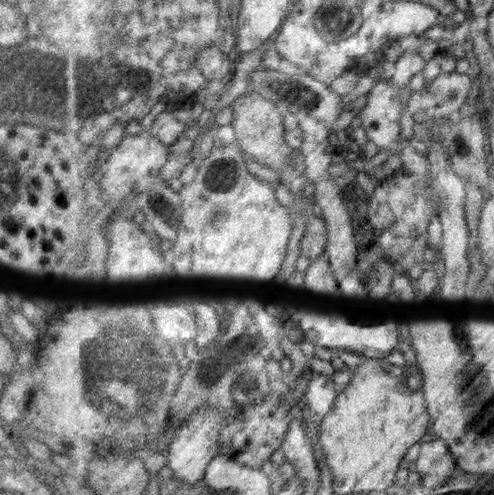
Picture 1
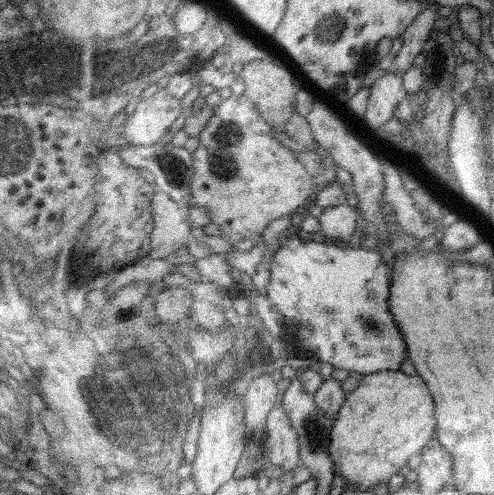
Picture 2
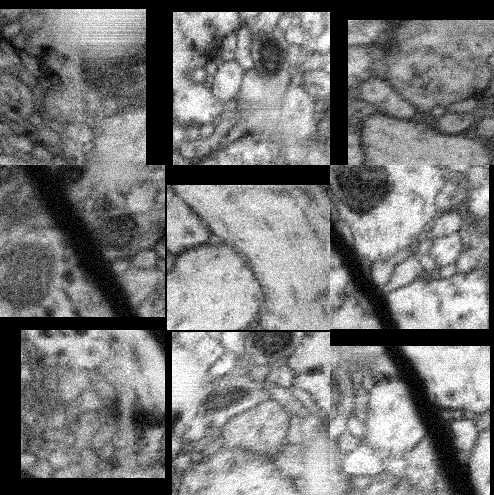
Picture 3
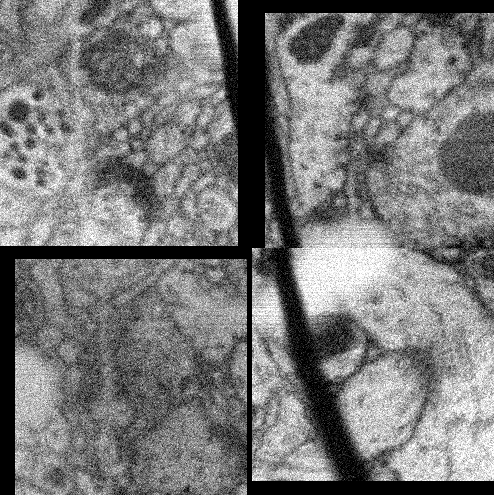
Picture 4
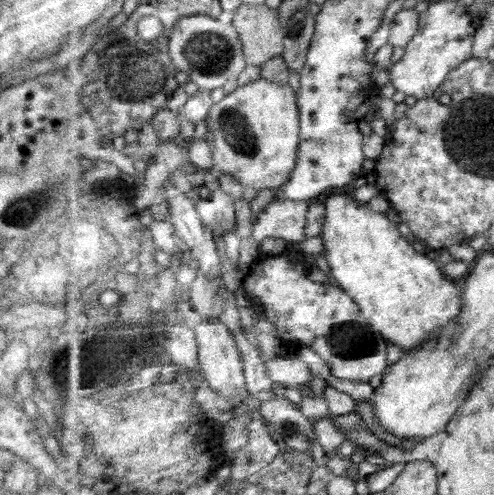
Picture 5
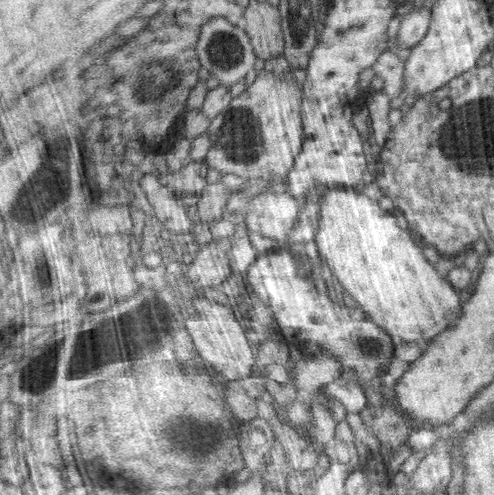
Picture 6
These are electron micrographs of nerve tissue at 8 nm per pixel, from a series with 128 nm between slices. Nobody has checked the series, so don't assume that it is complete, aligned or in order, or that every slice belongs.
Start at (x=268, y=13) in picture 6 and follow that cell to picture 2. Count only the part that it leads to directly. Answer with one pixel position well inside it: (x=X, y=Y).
(x=272, y=89)

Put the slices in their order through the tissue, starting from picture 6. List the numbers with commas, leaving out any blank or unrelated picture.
6, 5, 4, 3, 2, 1

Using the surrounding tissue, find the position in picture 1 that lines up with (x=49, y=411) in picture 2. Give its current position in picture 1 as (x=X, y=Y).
(x=49, y=378)

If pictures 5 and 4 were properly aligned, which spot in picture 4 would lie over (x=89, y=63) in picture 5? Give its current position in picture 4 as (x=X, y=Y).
(x=91, y=55)

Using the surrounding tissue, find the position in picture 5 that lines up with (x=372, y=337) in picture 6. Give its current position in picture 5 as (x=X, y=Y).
(x=363, y=331)

